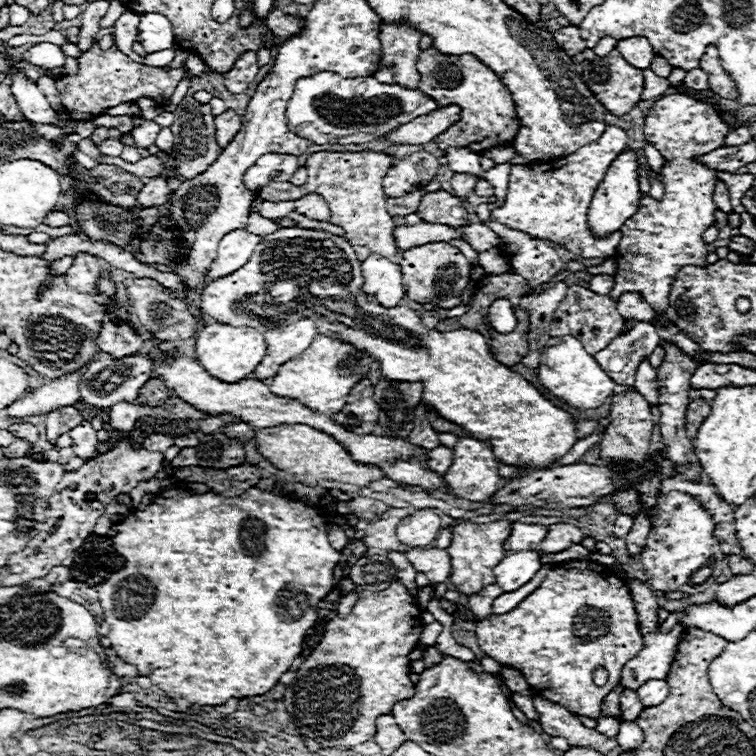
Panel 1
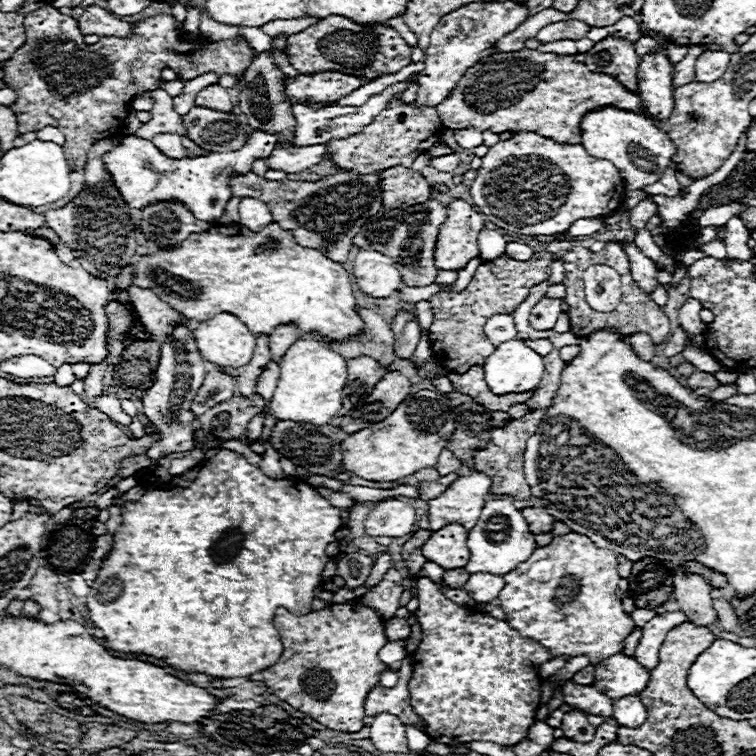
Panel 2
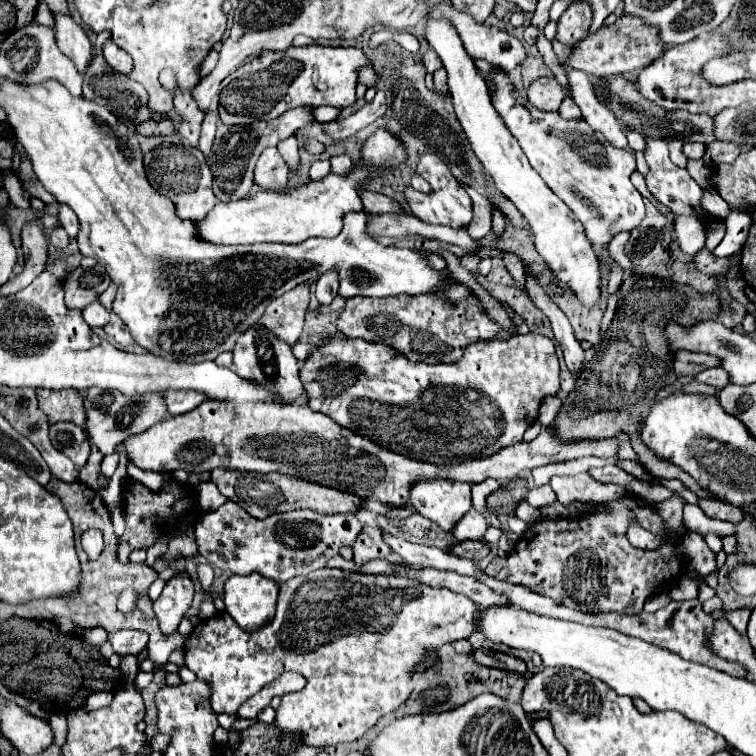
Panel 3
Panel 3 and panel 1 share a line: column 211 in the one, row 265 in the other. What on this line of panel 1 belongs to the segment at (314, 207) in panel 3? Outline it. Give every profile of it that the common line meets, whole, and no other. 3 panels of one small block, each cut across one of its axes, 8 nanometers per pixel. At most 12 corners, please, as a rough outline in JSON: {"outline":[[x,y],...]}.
{"outline":[[246,228],[228,232],[218,246],[212,280],[250,260],[262,238]]}

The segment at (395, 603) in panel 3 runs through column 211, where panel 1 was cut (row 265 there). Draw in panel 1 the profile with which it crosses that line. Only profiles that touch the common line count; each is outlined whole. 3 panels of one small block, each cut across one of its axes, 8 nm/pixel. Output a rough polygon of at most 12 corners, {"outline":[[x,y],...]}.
{"outline":[[688,94],[646,112],[664,198],[622,226],[614,300],[664,312],[678,270],[706,266],[718,170],[696,158],[728,124]]}

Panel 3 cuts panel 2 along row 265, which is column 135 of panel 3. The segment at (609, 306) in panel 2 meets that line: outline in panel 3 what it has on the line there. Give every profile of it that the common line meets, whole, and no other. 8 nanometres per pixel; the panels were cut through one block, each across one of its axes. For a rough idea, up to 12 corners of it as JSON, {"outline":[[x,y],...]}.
{"outline":[[124,590],[118,598],[118,608],[128,612],[136,604],[136,594]]}

